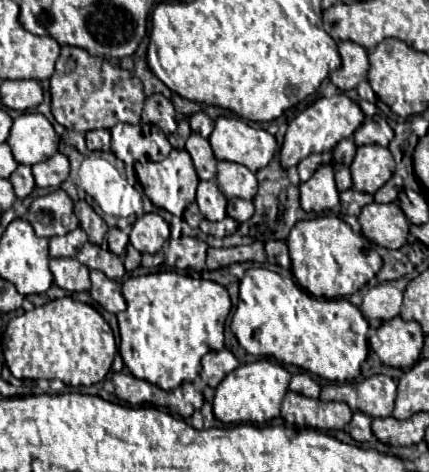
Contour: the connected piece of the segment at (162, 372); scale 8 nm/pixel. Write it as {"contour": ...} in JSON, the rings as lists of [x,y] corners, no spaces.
{"contour":[[[161,271],[131,277],[123,283],[123,297],[127,309],[117,313],[121,345],[118,352],[123,357],[125,367],[137,379],[149,381],[165,391],[179,387],[185,381],[193,381],[201,371],[201,357],[207,351],[223,349],[223,325],[231,311],[231,299],[223,285],[205,279],[193,279],[179,275],[177,271]]]}

